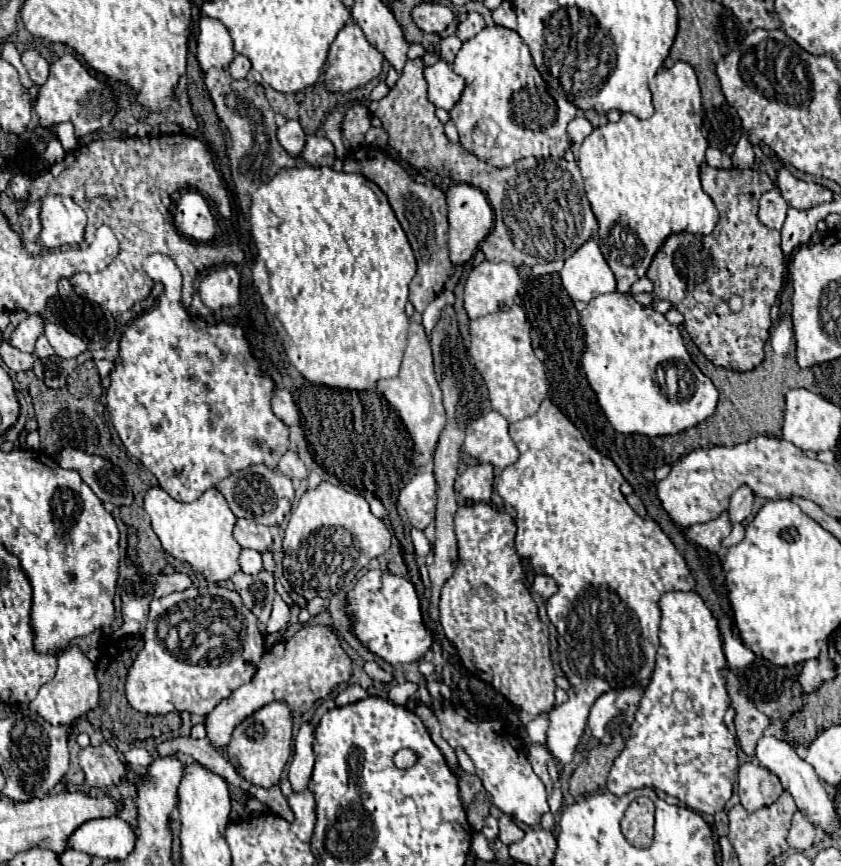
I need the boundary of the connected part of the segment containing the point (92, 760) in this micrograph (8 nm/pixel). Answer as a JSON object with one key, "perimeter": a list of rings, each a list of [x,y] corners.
{"perimeter":[[[101,743],[99,747],[81,747],[77,757],[81,771],[85,773],[85,783],[91,787],[119,785],[127,773],[127,765],[109,743]]]}

